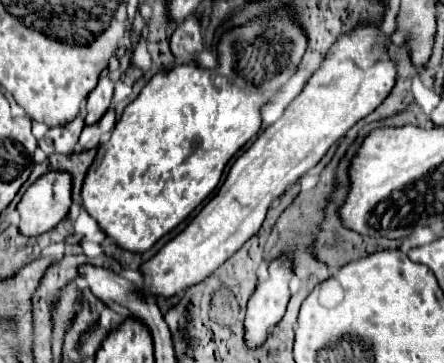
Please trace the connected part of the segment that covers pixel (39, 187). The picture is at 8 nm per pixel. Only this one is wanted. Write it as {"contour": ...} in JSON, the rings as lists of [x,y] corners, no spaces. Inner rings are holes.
{"contour":[[[51,171],[39,177],[21,197],[17,211],[21,217],[19,233],[27,237],[41,235],[53,229],[69,211],[71,205],[71,175]]]}

